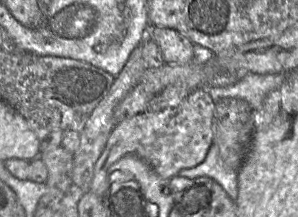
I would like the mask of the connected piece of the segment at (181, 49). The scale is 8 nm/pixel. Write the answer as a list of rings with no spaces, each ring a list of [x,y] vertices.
[[[151,25],[147,36],[159,47],[165,63],[180,65],[194,61],[194,44],[177,30]]]

